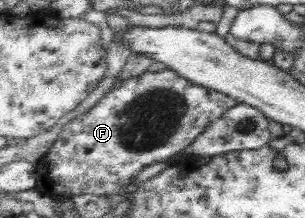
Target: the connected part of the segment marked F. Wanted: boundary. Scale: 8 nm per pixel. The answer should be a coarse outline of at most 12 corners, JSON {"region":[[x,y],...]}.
{"region":[[124,79],[36,163],[53,200],[120,194],[236,100]]}

